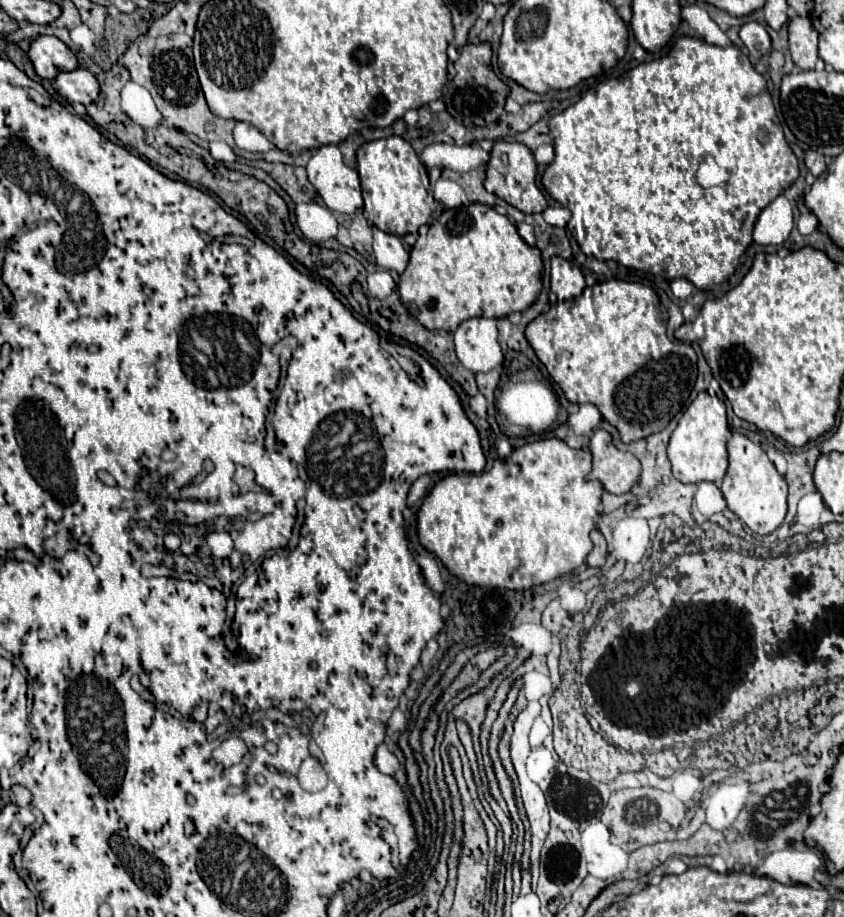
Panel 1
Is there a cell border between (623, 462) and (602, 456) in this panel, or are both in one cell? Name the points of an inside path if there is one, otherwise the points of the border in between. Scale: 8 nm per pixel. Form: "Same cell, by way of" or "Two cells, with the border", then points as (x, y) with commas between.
Same cell, by way of (614, 454)

